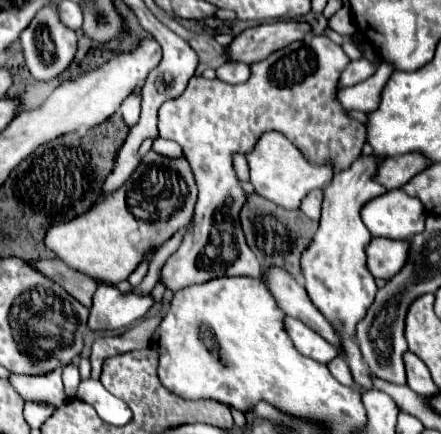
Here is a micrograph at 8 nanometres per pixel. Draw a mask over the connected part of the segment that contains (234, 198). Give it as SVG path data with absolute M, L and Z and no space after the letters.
M308 35L304 41L296 41L264 61L252 63L246 83L230 85L220 79L192 77L180 97L160 107L158 135L182 147L200 191L194 221L162 269L162 281L168 289L178 291L194 283L232 275L264 277L242 233L240 209L246 193L232 165L234 155L252 151L264 133L278 131L290 137L312 163L330 161L334 171L348 169L360 157L366 143L366 125L348 117L348 111L336 99L340 73L348 61L342 47L326 35Z

